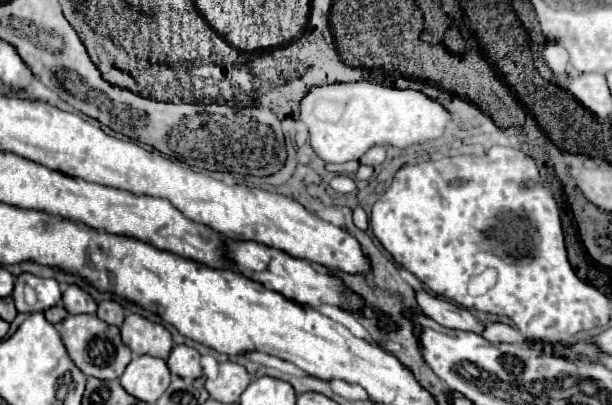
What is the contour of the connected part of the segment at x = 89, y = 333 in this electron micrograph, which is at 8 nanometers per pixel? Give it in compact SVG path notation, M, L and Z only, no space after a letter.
M95 314L67 316L63 322L57 324L57 330L61 334L61 340L63 340L67 352L69 352L69 358L85 376L113 380L113 378L119 378L125 372L127 364L131 362L131 350L121 342L119 328L101 322Z

